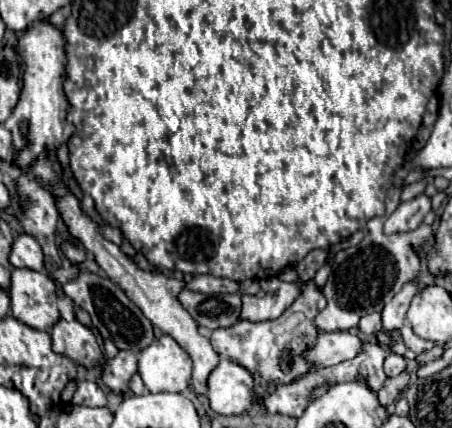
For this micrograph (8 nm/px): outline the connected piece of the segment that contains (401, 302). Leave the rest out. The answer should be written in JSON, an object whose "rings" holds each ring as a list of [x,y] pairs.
{"rings":[[[412,278],[402,286],[402,290],[384,306],[382,324],[386,332],[400,330],[406,324],[406,312],[410,308],[412,298],[418,294],[418,278]]]}

